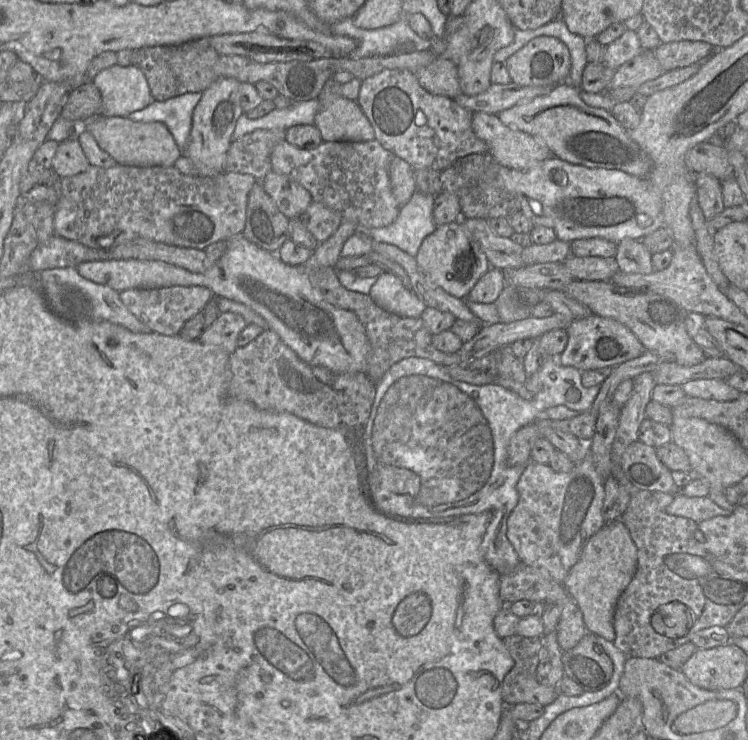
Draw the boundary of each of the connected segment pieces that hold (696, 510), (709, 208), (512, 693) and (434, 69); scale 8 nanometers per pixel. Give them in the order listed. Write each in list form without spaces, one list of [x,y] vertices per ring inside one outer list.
[[[677,494],[665,511],[670,515],[685,517],[696,522],[717,516],[728,516],[731,513],[719,507],[708,496],[687,497],[682,494]]]
[[[696,175],[696,197],[706,221],[711,220],[724,209],[722,181],[712,175]]]
[[[513,635],[503,638],[503,642],[514,660],[512,669],[502,683],[502,699],[505,706],[518,703],[536,704],[545,707],[558,696],[556,687],[538,682],[536,671],[539,653],[542,648],[541,637]]]
[[[445,57],[435,59],[415,74],[421,87],[432,94],[454,98],[462,93],[457,66]]]

